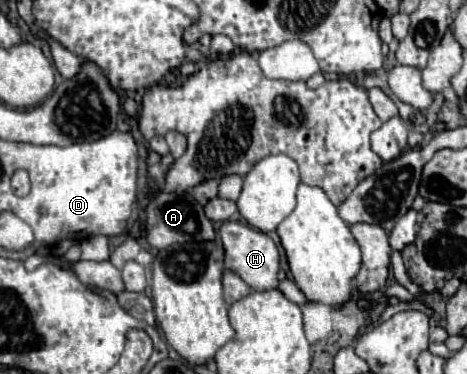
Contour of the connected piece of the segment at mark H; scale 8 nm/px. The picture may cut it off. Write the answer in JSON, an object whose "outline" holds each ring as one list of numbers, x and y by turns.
{"outline":[[224,222,220,226,220,240,226,252,226,268,236,272,252,290,272,290,278,288,280,254,274,240,264,232,244,224,244,222]]}

